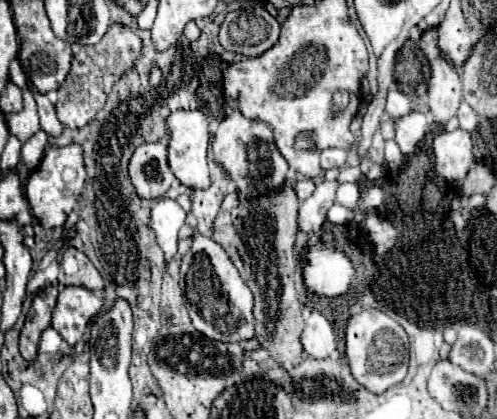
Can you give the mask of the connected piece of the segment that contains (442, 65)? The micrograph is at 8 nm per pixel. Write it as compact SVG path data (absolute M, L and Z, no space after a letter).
M427 30L421 34L419 46L425 50L431 64L431 80L429 80L429 110L435 116L435 122L441 126L447 124L449 118L455 116L461 102L461 78L459 72L443 58L437 48L437 30Z

